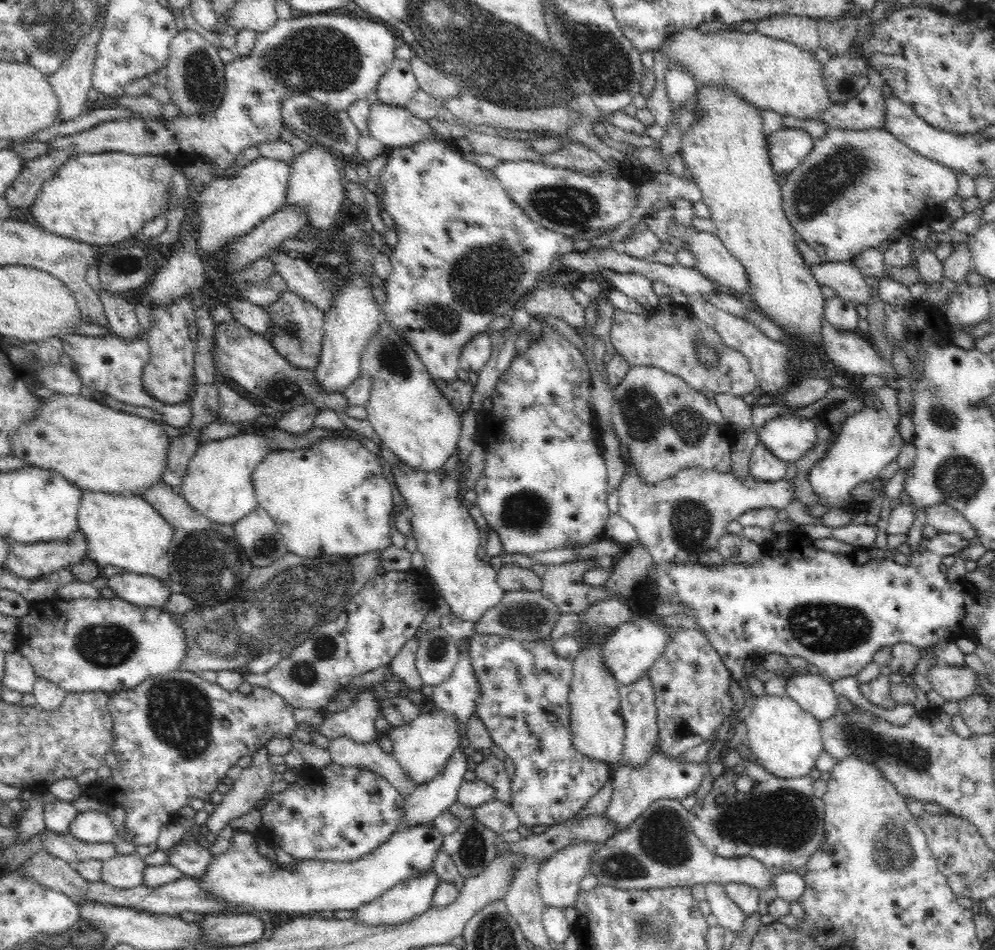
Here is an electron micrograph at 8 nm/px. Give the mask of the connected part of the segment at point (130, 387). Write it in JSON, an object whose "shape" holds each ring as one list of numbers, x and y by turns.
{"shape":[[141,329,138,338,132,338,132,340,124,340,114,334,101,337,78,335,76,333,64,335,61,338,63,342,62,352,71,357,76,366,76,370,74,371,78,373,84,386,90,388,90,390,97,390,106,394,106,396,111,396,114,400,119,400,132,406,152,408,158,414,162,414,164,420,170,426,182,428,182,426,188,425,192,418,191,398,195,395,196,378,194,376,194,384,186,392,190,395,190,398,184,400,184,402,169,405,154,399,154,397,150,397,142,389,142,381,140,381,142,368,144,368,144,364,149,359,149,340,147,338,148,334,141,332]]}

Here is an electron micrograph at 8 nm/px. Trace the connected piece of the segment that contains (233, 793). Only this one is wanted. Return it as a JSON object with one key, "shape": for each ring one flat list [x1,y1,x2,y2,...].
{"shape":[[266,744,256,746,251,756,251,764,242,769,240,778,233,782,233,788,224,794,222,802,215,804,205,823,209,832,218,836,220,830,248,810,255,808,259,799,269,792,273,784,270,754]]}

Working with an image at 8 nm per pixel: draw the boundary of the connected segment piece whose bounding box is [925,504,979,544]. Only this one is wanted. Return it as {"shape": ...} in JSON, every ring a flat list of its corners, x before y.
{"shape":[[935,504,928,507,926,512,927,524,938,533,960,535,968,544,978,543,979,536,971,522,960,512,948,507,948,505]]}

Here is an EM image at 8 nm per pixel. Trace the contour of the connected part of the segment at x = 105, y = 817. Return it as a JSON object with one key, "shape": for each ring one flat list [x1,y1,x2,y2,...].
{"shape":[[86,810,86,812,78,812,69,826,69,833,78,840,90,844,112,843,117,836,117,826,111,814,99,810]]}

